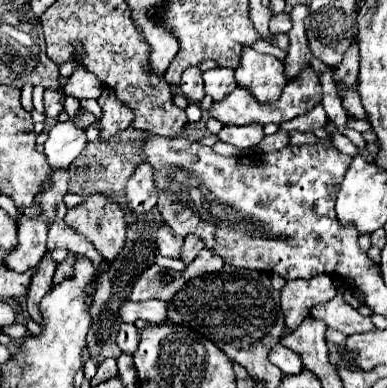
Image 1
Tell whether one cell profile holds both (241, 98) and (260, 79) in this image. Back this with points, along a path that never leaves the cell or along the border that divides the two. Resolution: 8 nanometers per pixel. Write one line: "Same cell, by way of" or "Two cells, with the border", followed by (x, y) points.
Two cells, with the border (238, 85), (250, 88), (259, 102), (274, 102), (281, 97), (283, 88), (288, 82)

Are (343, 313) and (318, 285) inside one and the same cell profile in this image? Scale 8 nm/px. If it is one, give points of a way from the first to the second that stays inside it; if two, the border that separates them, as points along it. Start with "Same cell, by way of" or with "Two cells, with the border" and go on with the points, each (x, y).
Two cells, with the border (308, 317), (308, 309), (314, 308), (317, 304), (324, 304), (326, 301), (332, 300), (338, 291)

